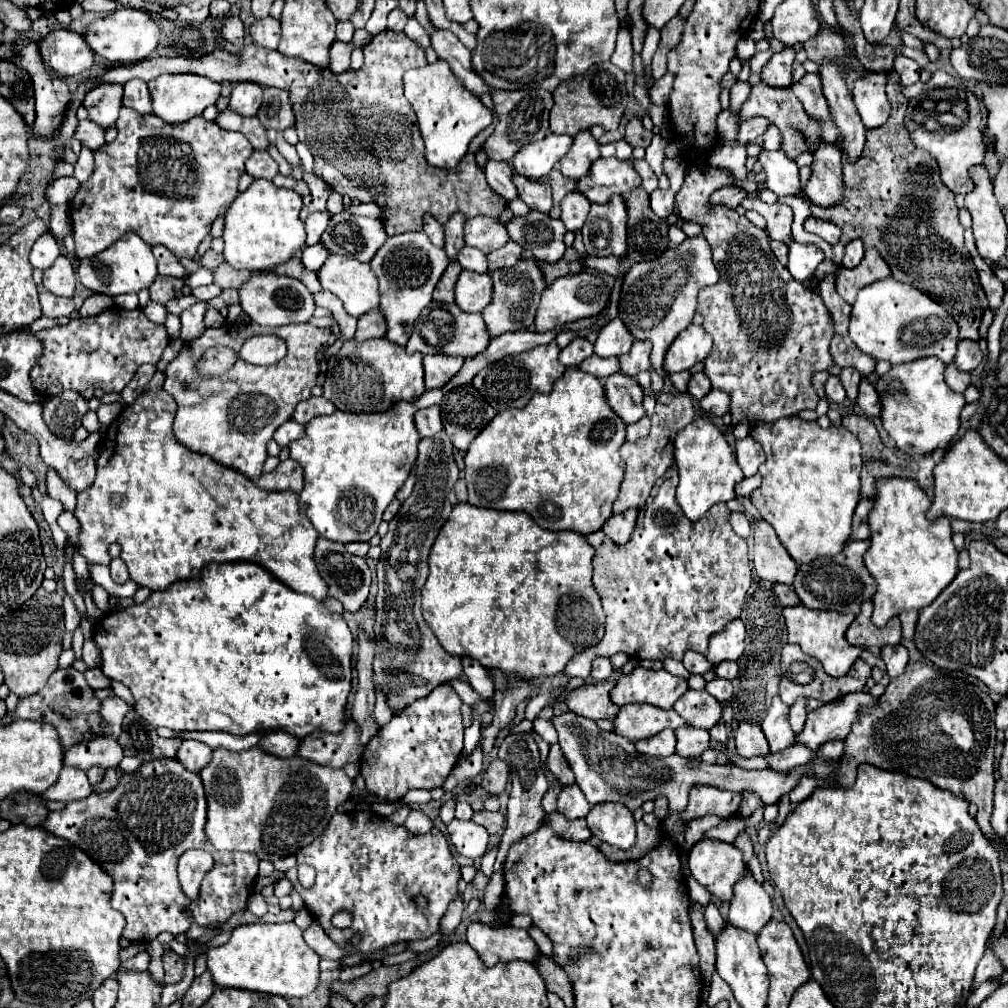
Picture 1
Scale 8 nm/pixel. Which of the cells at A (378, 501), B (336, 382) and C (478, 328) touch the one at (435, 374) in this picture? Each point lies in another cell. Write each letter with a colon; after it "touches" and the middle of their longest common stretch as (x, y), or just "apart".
A: touches (449, 380)
B: touches (423, 372)
C: touches (445, 354)

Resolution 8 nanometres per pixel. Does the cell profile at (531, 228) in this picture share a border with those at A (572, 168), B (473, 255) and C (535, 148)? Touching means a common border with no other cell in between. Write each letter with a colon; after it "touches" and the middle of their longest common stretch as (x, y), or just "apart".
A: apart
B: apart
C: apart

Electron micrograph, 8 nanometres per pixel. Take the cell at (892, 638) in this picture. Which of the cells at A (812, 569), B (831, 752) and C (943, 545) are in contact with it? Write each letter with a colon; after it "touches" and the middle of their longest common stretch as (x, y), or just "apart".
A: touches (861, 606)
B: apart
C: touches (873, 622)

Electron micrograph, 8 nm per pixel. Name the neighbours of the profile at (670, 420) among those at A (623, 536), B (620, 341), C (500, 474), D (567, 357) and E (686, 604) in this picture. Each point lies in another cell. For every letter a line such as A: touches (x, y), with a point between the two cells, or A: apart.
A: touches (624, 511)
B: apart
C: touches (623, 476)
D: apart
E: touches (664, 473)

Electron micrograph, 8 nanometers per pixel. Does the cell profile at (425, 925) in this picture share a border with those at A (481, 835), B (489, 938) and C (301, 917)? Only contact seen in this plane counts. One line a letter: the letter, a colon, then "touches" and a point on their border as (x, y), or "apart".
A: touches (450, 844)
B: apart
C: touches (310, 911)

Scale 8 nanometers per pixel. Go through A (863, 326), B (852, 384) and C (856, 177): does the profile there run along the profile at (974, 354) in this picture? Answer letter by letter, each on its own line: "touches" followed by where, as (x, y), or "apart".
A: touches (956, 351)
B: apart
C: touches (968, 339)

